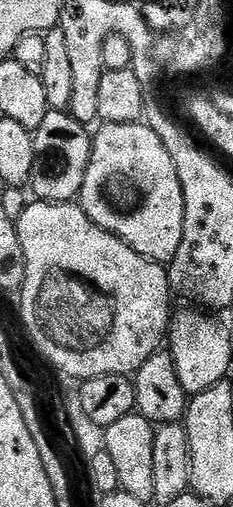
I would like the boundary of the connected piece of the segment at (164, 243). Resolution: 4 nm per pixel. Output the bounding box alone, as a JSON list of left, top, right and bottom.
[78,121,184,264]

